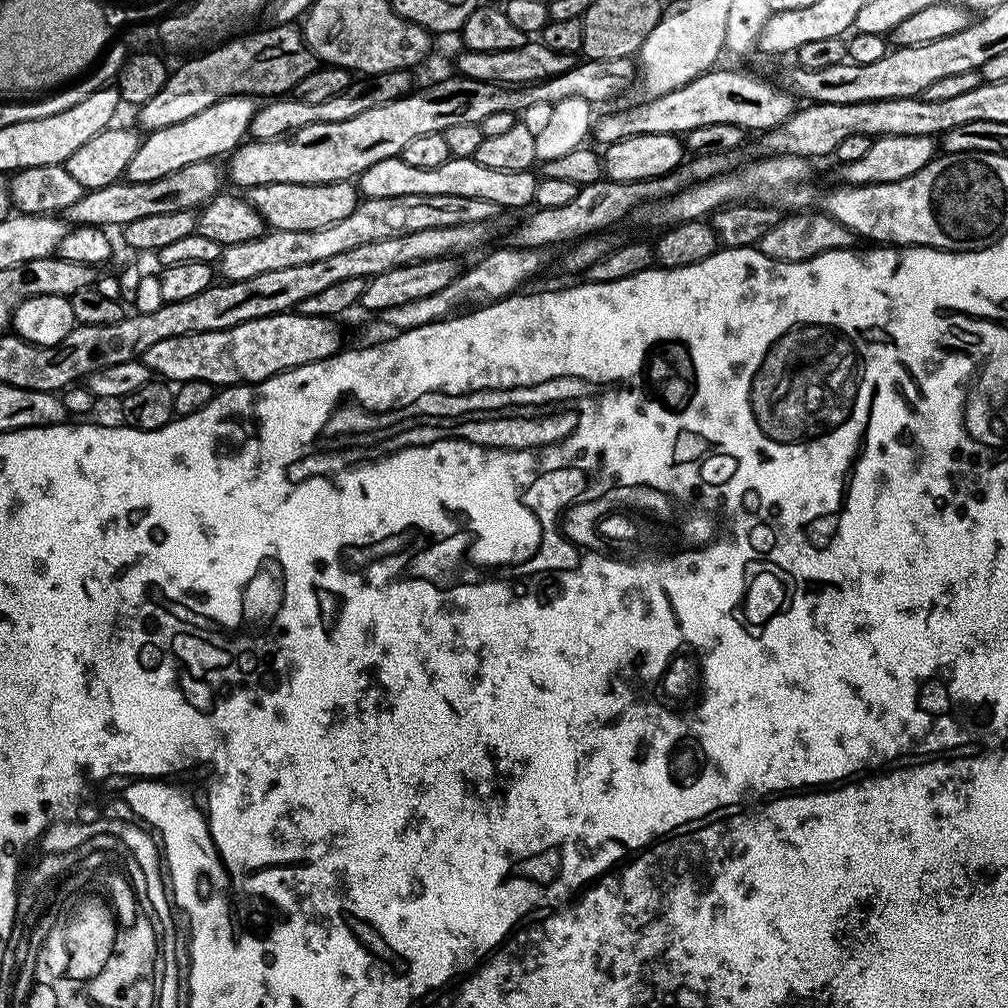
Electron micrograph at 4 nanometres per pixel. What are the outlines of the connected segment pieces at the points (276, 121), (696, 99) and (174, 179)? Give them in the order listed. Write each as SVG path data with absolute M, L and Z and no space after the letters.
M401 70L383 72L377 76L364 76L353 82L345 92L330 98L327 102L302 102L295 98L269 99L257 107L248 127L248 136L258 142L270 142L306 126L322 122L346 122L346 118L354 118L354 114L362 114L362 110L371 110L373 106L382 106L386 102L394 102L398 98L407 96L414 88L412 75L411 71Z
M717 67L711 72L704 72L698 78L686 82L678 90L670 94L662 94L645 99L645 104L636 104L633 108L624 108L621 112L608 112L604 117L597 119L594 124L594 140L600 146L607 146L618 142L622 138L634 138L638 134L683 134L690 130L698 130L698 126L714 126L717 122L730 122L745 130L767 130L776 128L786 118L790 118L797 110L798 100L787 87L775 88L768 80L755 76L752 72L735 72L732 68Z
M216 160L190 162L166 178L154 178L154 182L130 182L127 178L114 181L110 186L90 188L84 191L78 202L68 207L66 220L72 226L94 226L105 230L123 229L125 224L138 218L153 214L174 214L174 210L199 210L208 201L221 195L223 184L226 184L226 172L219 168Z

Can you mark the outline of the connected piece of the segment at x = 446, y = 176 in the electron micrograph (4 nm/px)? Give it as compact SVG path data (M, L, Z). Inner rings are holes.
M399 156L386 158L382 162L374 162L358 178L358 191L361 197L398 198L414 194L459 194L462 198L486 198L486 202L494 202L497 209L524 208L532 204L536 189L537 173L529 170L490 170L490 166L482 166L473 158L457 160L450 158L442 162L442 166L434 166L434 170L417 170L409 166Z

